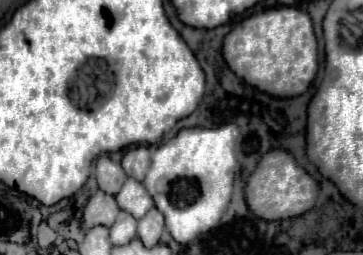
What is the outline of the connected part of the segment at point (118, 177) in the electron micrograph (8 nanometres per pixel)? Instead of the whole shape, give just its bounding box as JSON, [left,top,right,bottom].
[94,154,126,194]

